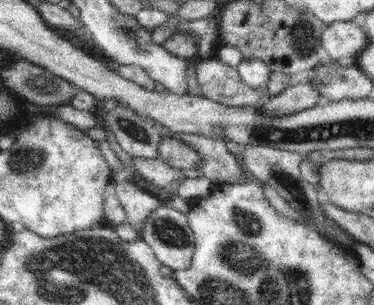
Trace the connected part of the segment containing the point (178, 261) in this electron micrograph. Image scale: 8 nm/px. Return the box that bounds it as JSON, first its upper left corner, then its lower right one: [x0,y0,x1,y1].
[139,204,194,272]

